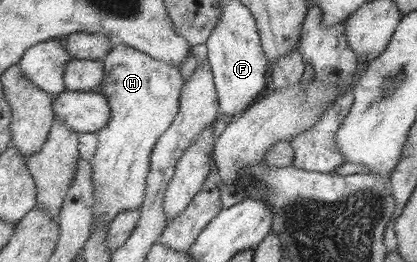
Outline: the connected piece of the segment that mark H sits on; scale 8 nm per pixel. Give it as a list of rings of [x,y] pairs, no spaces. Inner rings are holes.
[[[116,40],[101,61],[103,80],[93,91],[105,95],[111,112],[104,127],[95,132],[97,146],[89,161],[93,179],[92,225],[109,223],[119,211],[139,209],[145,195],[151,149],[173,121],[184,83],[177,67],[151,59]]]

